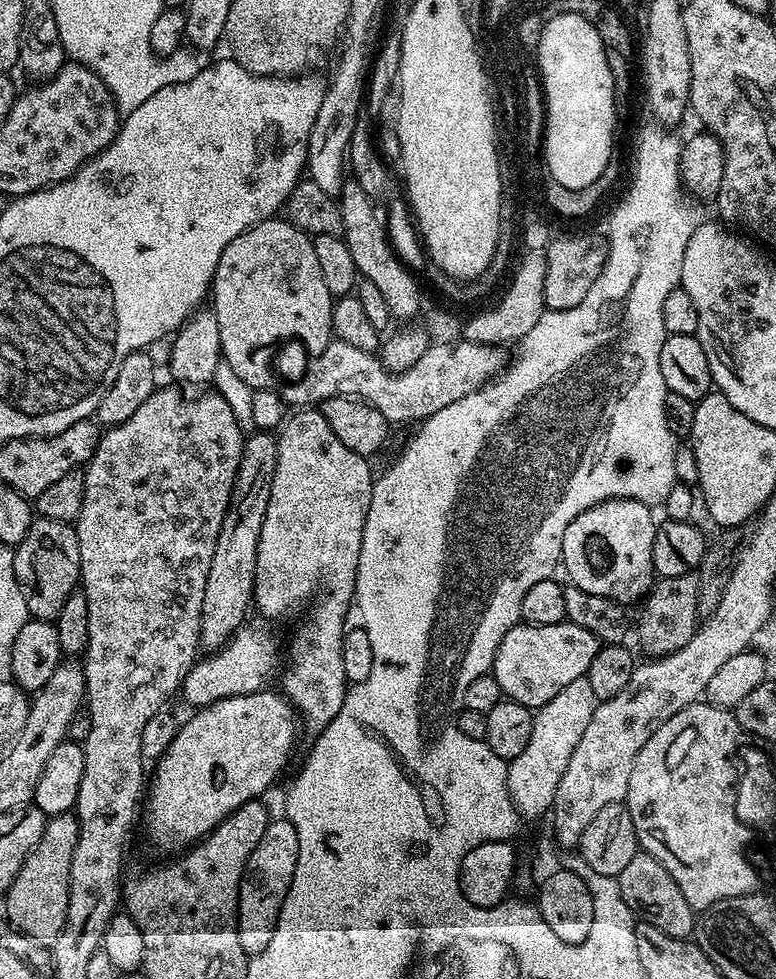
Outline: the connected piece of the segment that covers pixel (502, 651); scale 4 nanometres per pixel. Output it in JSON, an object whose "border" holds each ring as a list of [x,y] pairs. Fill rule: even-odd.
{"border":[[[521,622],[514,625],[502,638],[494,654],[490,674],[507,699],[537,710],[550,702],[574,679],[587,677],[590,662],[594,662],[594,654],[598,654],[601,646],[601,640],[590,630],[569,622],[550,626]]]}

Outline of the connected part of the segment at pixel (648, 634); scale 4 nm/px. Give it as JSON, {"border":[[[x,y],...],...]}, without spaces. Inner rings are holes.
{"border":[[[687,572],[677,576],[665,576],[653,583],[647,596],[643,597],[644,609],[640,612],[640,625],[634,632],[640,635],[640,644],[649,657],[665,656],[674,650],[682,650],[698,627],[699,575]]]}

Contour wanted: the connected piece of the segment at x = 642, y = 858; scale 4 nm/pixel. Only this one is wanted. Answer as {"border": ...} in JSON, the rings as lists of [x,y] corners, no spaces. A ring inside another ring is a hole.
{"border":[[[637,851],[636,856],[630,858],[630,862],[618,878],[618,883],[622,890],[622,902],[626,902],[633,916],[643,923],[658,926],[662,934],[670,934],[670,938],[679,940],[689,939],[695,933],[697,913],[690,906],[690,902],[686,902],[682,890],[678,890],[678,882],[670,878],[670,870],[666,870],[662,862],[658,862],[647,852]]]}

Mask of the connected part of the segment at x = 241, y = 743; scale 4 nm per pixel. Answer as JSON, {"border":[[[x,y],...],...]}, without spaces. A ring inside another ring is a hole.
{"border":[[[261,690],[251,692],[250,694],[238,694],[230,698],[222,698],[213,704],[207,704],[205,708],[193,711],[192,717],[188,721],[181,723],[176,730],[174,742],[170,742],[170,746],[166,750],[166,754],[162,754],[160,760],[155,761],[154,768],[156,773],[151,773],[150,783],[146,788],[146,799],[142,804],[142,824],[144,820],[144,828],[148,831],[148,836],[152,839],[152,844],[156,848],[161,848],[164,852],[172,852],[168,854],[176,854],[181,850],[187,849],[198,840],[204,839],[208,833],[214,831],[218,825],[226,819],[234,810],[238,810],[238,806],[242,806],[251,800],[260,800],[263,792],[279,778],[284,772],[284,767],[288,764],[288,759],[292,756],[292,747],[296,744],[296,728],[298,732],[298,713],[287,699],[279,691]]]}

